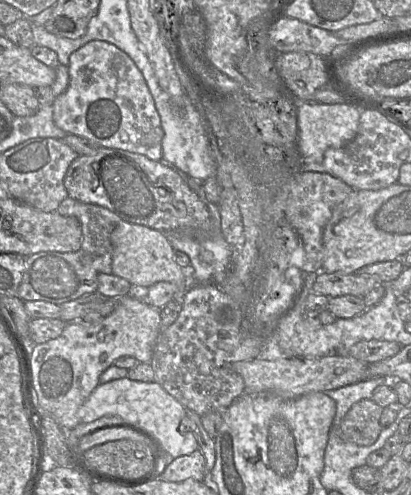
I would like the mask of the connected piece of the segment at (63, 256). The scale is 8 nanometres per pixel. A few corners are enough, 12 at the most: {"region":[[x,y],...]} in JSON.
{"region":[[70,197],[76,252],[26,257],[17,296],[61,305],[112,274],[112,211]]}

